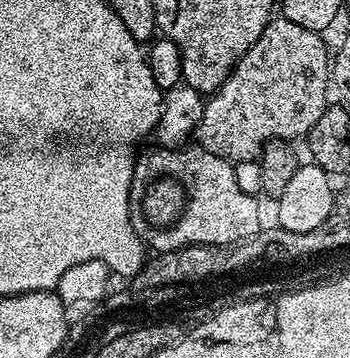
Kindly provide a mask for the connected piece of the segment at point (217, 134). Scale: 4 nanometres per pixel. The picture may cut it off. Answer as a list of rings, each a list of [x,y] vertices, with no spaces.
[[[269,19],[262,37],[258,37],[252,48],[236,62],[224,84],[207,96],[202,121],[194,132],[195,138],[200,138],[199,146],[235,165],[259,160],[264,146],[270,141],[296,141],[299,135],[300,138],[307,136],[330,104],[330,51],[328,53],[324,38],[321,32],[294,25],[294,21],[289,19]]]

